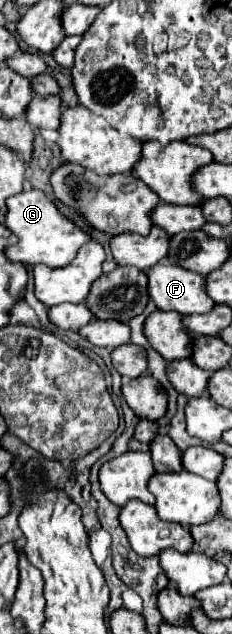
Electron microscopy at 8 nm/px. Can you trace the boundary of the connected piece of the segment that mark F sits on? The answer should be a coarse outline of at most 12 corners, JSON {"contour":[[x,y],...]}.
{"contour":[[157,263],[147,291],[161,311],[207,313],[203,275]]}

